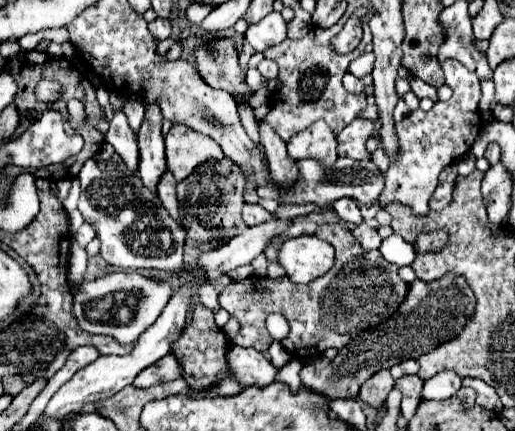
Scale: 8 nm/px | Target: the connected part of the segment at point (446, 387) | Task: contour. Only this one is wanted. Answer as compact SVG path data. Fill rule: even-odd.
M453 371L439 373L437 377L431 377L423 387L423 399L449 399L461 389L463 379L457 377Z

